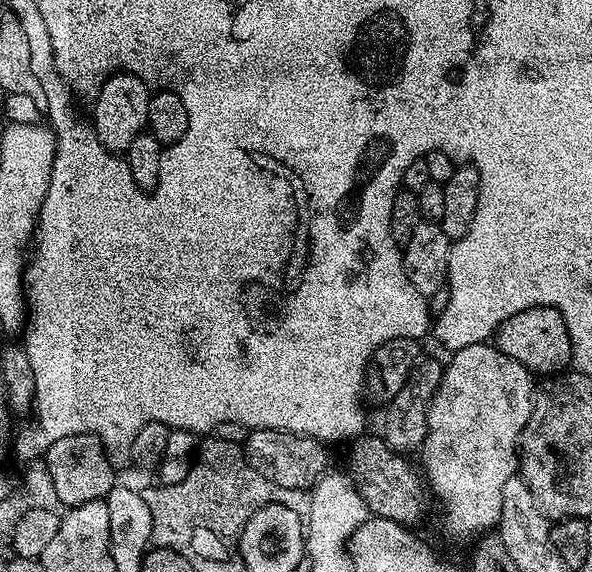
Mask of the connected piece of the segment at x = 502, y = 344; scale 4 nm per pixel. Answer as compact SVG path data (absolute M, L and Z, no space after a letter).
M533 306L507 316L498 325L496 345L500 352L504 352L504 356L512 356L512 360L516 360L524 369L529 370L531 375L561 374L572 362L572 344L566 324L564 316L560 316L555 306Z

